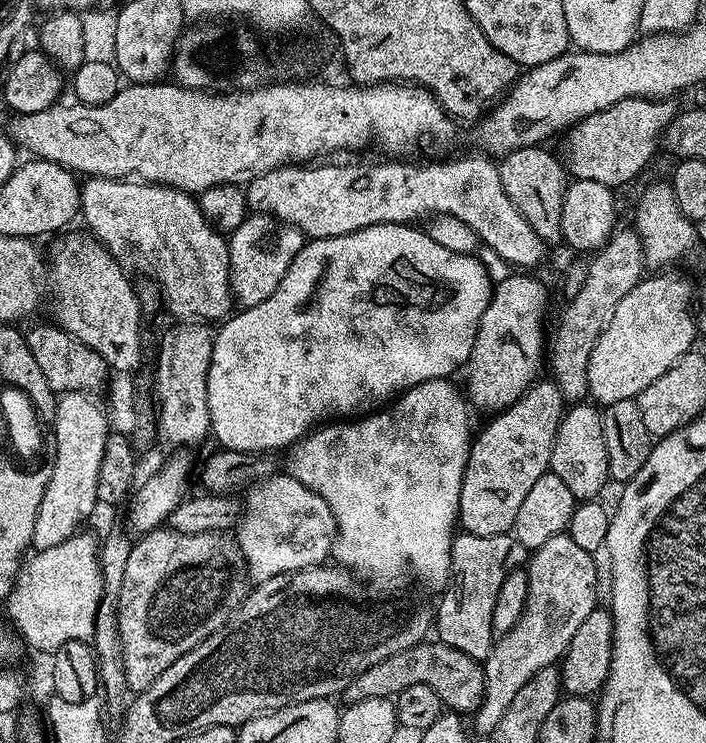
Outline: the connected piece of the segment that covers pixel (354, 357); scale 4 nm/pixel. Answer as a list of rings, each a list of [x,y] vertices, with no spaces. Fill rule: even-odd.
[[[411,223],[406,224],[375,224],[374,226],[366,226],[360,230],[354,230],[348,234],[341,236],[327,236],[321,240],[309,239],[298,250],[298,254],[294,254],[294,260],[290,262],[290,268],[286,270],[286,274],[282,278],[282,282],[278,282],[278,290],[274,290],[274,294],[270,294],[270,298],[266,298],[266,302],[258,302],[258,306],[250,306],[243,310],[237,311],[237,316],[229,315],[227,319],[219,325],[218,331],[215,333],[212,341],[212,361],[208,370],[208,381],[206,382],[206,402],[210,410],[210,422],[212,423],[211,435],[216,435],[216,440],[221,449],[230,452],[239,452],[247,454],[247,452],[268,452],[271,448],[287,449],[296,443],[301,436],[313,431],[317,426],[323,425],[325,422],[335,421],[337,418],[359,418],[365,414],[371,413],[373,410],[379,409],[381,406],[387,405],[397,394],[406,392],[408,389],[418,386],[427,380],[442,380],[451,377],[451,372],[456,372],[465,367],[472,353],[474,346],[474,338],[476,331],[480,328],[480,320],[483,319],[484,313],[488,311],[489,304],[492,303],[494,293],[494,280],[488,277],[488,272],[475,260],[476,256],[465,254],[463,252],[451,252],[446,246],[438,246],[438,242],[434,242],[434,238],[428,236],[427,231],[412,228]]]

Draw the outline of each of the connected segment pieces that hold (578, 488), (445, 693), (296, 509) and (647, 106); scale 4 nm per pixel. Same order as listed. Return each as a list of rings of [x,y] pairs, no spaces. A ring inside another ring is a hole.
[[[581,402],[571,405],[561,415],[552,447],[550,470],[558,474],[558,478],[562,478],[562,482],[578,502],[596,500],[599,492],[610,484],[610,458],[606,456],[604,413],[595,403]]]
[[[439,639],[421,642],[406,650],[398,650],[398,654],[390,654],[390,658],[382,658],[382,662],[374,662],[370,670],[362,670],[358,678],[354,678],[344,687],[343,699],[348,704],[357,704],[366,698],[386,698],[392,700],[406,686],[430,686],[434,694],[438,694],[441,705],[452,714],[475,714],[484,706],[484,666],[470,654],[462,654],[462,650],[454,650],[454,646],[446,646]]]
[[[281,474],[281,476],[268,476],[265,480],[260,480],[248,492],[248,509],[244,512],[244,524],[248,527],[248,537],[240,544],[240,552],[244,555],[244,560],[248,563],[248,576],[252,582],[259,582],[261,580],[269,580],[275,576],[284,576],[287,572],[303,572],[305,568],[314,568],[323,565],[324,558],[328,558],[332,549],[332,542],[334,539],[334,525],[332,522],[332,515],[330,510],[325,506],[320,497],[315,496],[307,486],[298,482],[290,475]]]
[[[623,100],[614,102],[614,106],[610,106],[598,114],[590,114],[584,120],[573,124],[571,128],[567,129],[568,141],[564,144],[564,156],[562,155],[562,163],[569,177],[602,182],[602,186],[620,190],[620,187],[628,183],[632,175],[639,168],[644,167],[648,159],[655,154],[656,144],[658,148],[658,133],[674,115],[673,109],[668,109],[664,104],[667,103],[655,100]]]

